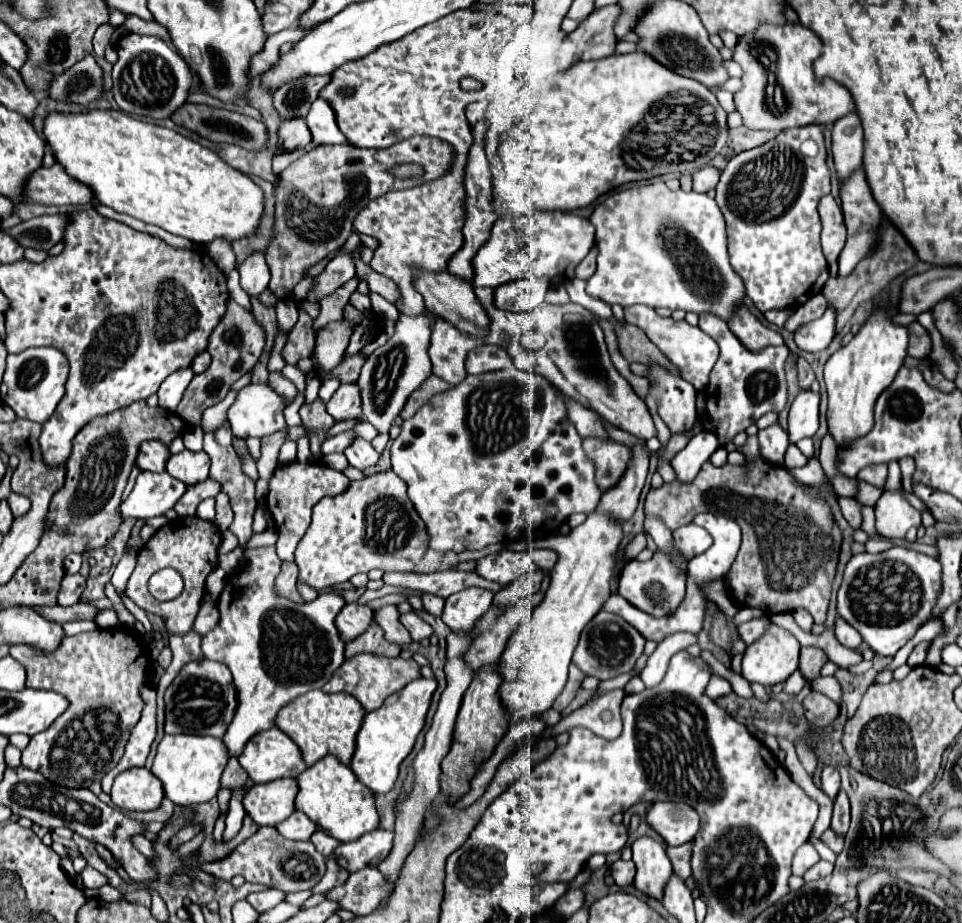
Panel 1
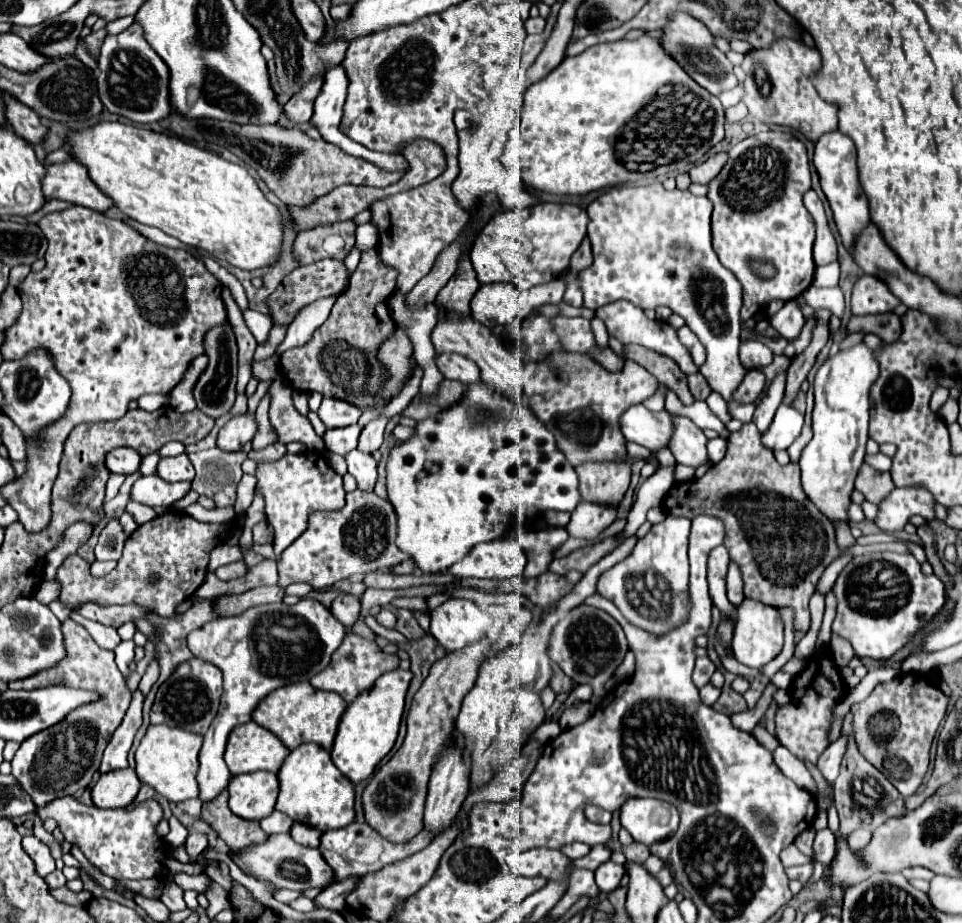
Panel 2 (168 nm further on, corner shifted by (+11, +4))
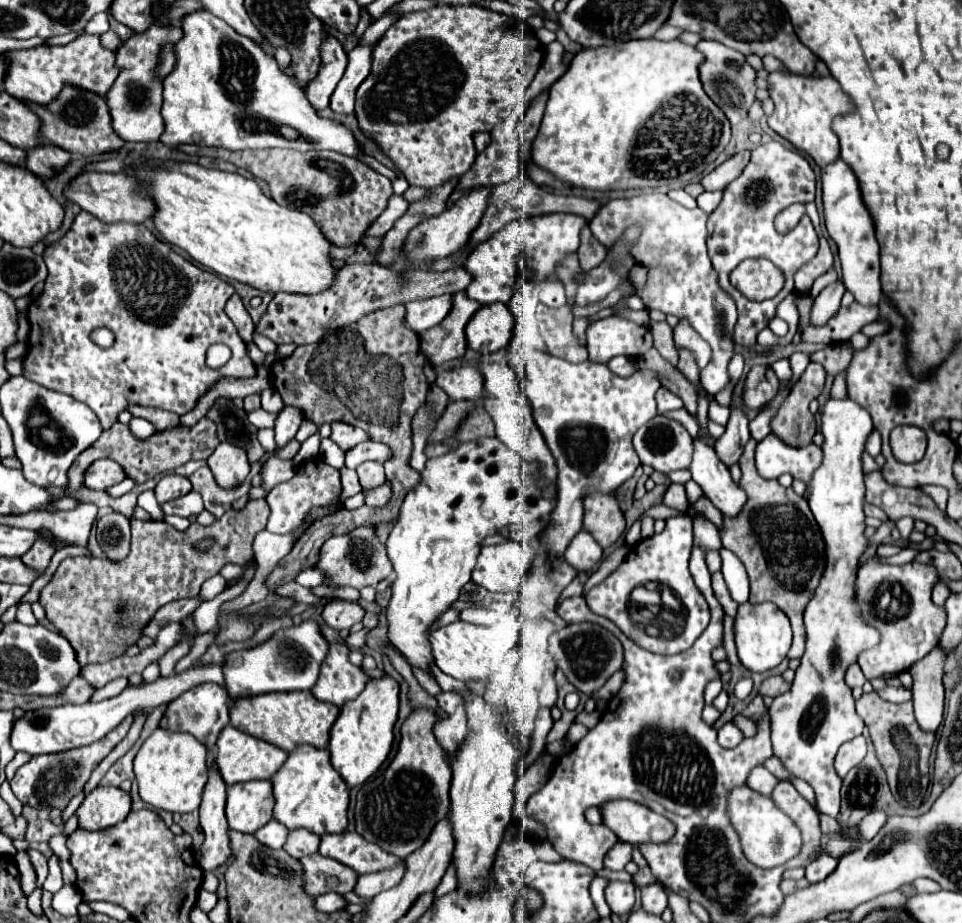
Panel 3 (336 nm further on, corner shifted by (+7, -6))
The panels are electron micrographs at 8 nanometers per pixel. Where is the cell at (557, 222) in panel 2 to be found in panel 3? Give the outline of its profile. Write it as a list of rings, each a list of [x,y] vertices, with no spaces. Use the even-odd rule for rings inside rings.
[[[550,213],[542,217],[530,217],[512,221],[502,227],[494,237],[478,245],[472,255],[466,259],[464,267],[474,275],[474,283],[466,289],[468,297],[480,301],[482,305],[490,303],[508,303],[512,295],[518,291],[518,281],[522,275],[522,261],[524,267],[532,271],[532,283],[540,289],[542,283],[548,279],[558,279],[558,265],[580,247],[580,231],[586,227],[586,219],[580,215],[570,213]]]

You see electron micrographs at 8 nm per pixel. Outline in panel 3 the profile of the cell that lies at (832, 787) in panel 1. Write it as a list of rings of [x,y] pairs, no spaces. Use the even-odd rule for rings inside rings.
[[[860,735],[860,737],[856,737],[856,739],[846,741],[846,743],[838,749],[834,767],[836,767],[838,775],[844,779],[852,767],[856,767],[858,763],[862,763],[864,757],[866,757],[866,739]]]

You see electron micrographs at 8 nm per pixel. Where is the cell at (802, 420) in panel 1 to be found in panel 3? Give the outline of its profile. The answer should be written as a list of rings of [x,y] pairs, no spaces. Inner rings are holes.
[[[774,433],[762,439],[756,447],[756,469],[764,479],[778,479],[782,473],[790,473],[792,477],[810,483],[810,475],[820,465],[820,461],[820,447],[790,447]]]

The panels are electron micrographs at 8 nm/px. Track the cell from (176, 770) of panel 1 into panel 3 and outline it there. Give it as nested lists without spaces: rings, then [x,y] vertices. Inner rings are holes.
[[[156,729],[140,747],[134,759],[134,773],[140,789],[140,797],[170,813],[190,813],[198,809],[202,801],[202,787],[206,783],[206,747],[188,733],[170,733]]]

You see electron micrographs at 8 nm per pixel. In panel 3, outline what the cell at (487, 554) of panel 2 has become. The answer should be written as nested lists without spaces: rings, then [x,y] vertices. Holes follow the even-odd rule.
[[[518,541],[482,547],[478,563],[472,571],[472,581],[492,593],[518,591],[522,579],[530,573],[532,563],[532,547],[524,547]]]

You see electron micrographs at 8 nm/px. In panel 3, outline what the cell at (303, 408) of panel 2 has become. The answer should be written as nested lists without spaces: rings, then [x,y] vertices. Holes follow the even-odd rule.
[[[304,419],[302,425],[300,425],[300,429],[298,429],[298,433],[296,433],[296,439],[302,443],[302,441],[306,441],[310,435],[314,435],[314,433],[318,433],[318,425],[316,425],[314,421],[310,421],[310,419]]]

